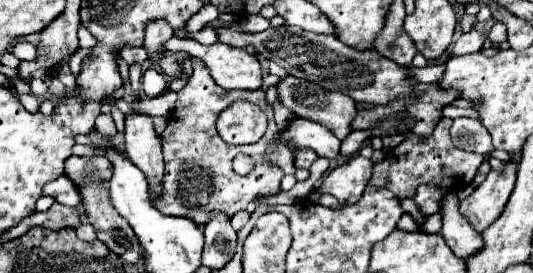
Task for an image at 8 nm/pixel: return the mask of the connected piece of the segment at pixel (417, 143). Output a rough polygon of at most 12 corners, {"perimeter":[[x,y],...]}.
{"perimeter":[[442,118],[432,136],[408,136],[370,184],[400,200],[420,184],[470,184],[484,158],[458,150]]}

